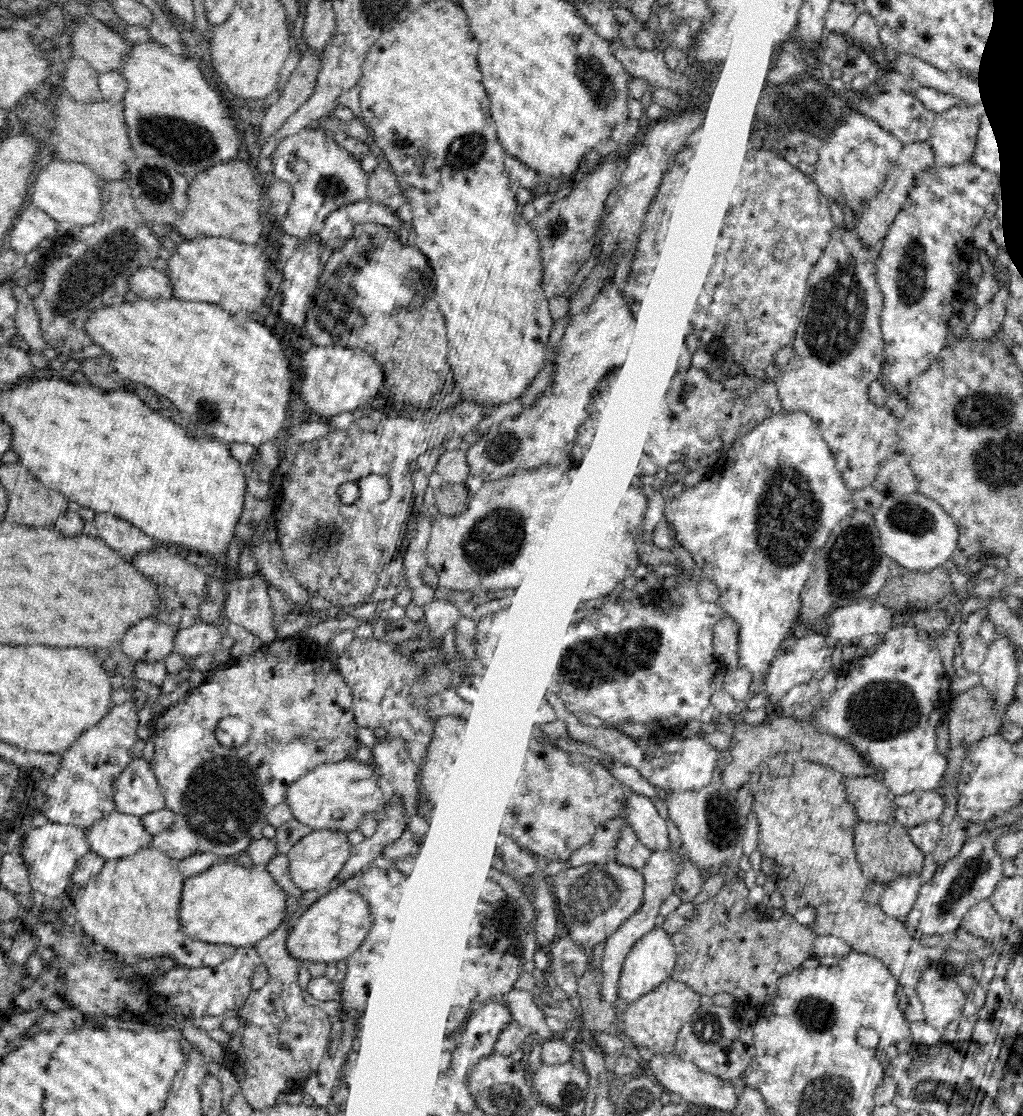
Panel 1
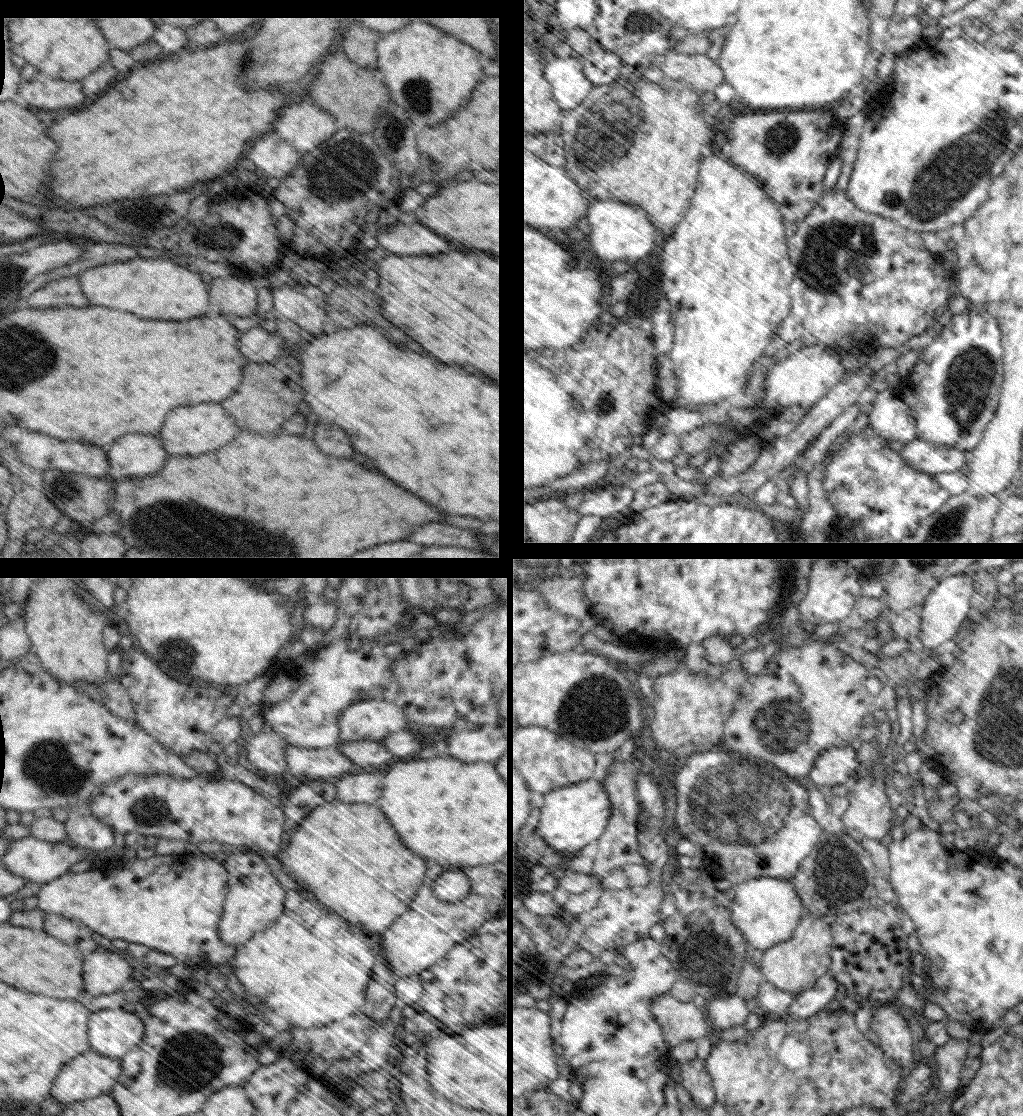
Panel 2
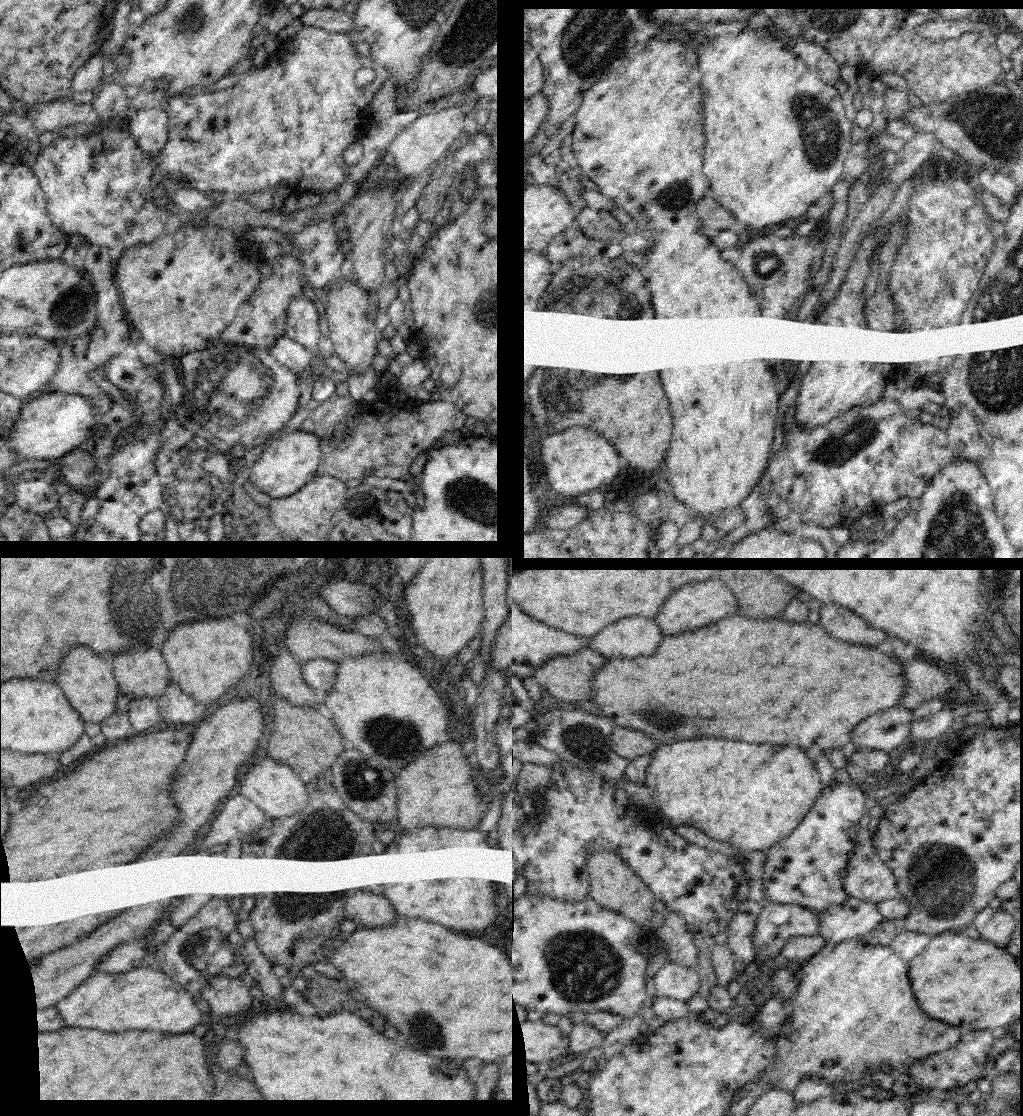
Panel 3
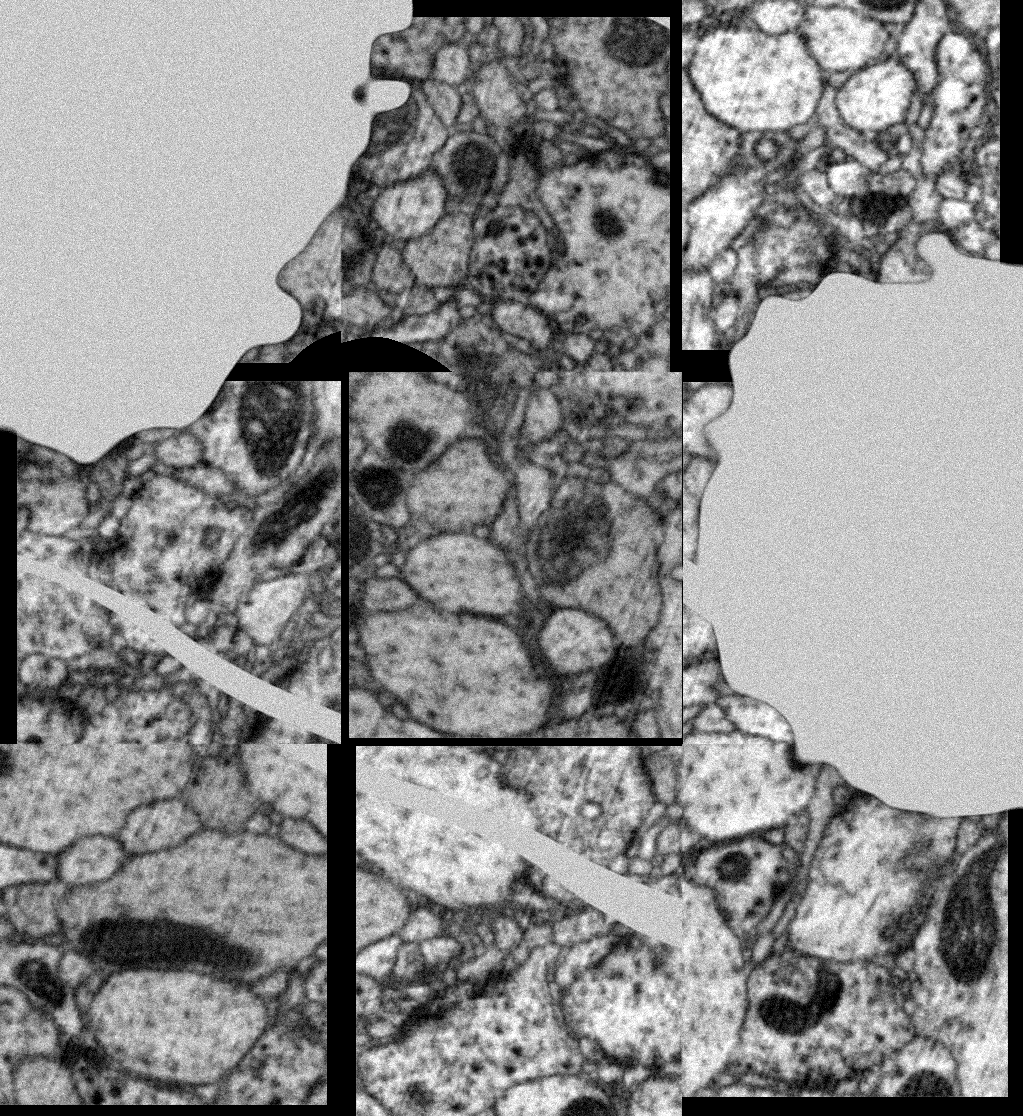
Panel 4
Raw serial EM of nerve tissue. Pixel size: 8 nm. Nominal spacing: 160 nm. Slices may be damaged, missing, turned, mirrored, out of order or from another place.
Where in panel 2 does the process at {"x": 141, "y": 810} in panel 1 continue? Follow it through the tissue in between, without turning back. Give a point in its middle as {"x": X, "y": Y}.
{"x": 373, "y": 720}

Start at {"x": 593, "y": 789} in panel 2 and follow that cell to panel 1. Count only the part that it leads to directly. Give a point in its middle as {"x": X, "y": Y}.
{"x": 333, "y": 928}

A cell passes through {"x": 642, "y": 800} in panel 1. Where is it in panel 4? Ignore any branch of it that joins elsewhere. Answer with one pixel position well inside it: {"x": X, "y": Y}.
{"x": 453, "y": 66}

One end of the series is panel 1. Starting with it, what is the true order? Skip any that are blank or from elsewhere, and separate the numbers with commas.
1, 3, 4, 2

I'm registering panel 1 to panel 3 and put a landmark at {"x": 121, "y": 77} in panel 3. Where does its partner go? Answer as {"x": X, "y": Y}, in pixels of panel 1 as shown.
{"x": 437, "y": 577}

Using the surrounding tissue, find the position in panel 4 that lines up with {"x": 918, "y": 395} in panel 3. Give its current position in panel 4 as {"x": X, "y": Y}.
{"x": 882, "y": 968}

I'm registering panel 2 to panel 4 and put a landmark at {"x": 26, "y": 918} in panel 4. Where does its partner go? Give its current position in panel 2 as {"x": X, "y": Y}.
{"x": 51, "y": 498}

